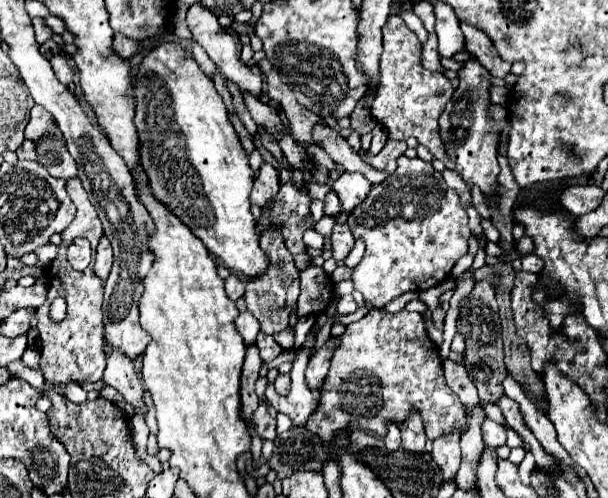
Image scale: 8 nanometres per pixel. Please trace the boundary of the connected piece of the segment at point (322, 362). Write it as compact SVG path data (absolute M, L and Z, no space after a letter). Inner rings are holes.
M330 337L326 341L326 345L322 345L310 359L308 369L306 369L306 383L308 387L312 387L312 391L318 391L318 387L322 387L328 367L330 367L330 357L332 357L332 347L336 347L338 341L334 337Z

